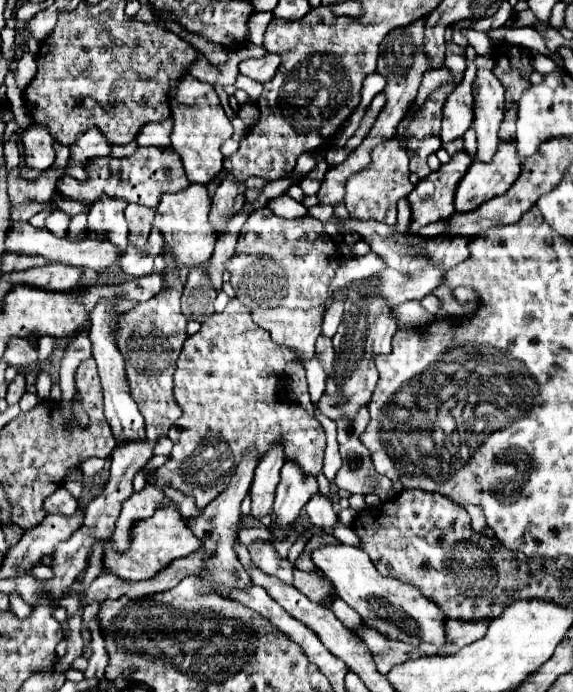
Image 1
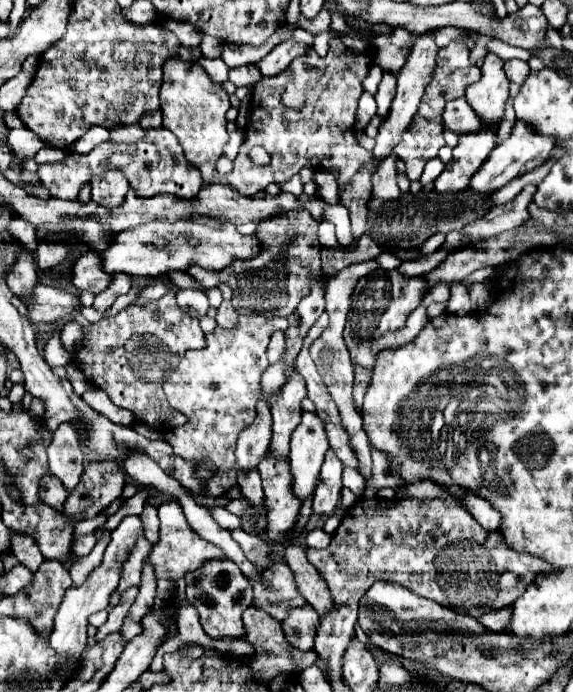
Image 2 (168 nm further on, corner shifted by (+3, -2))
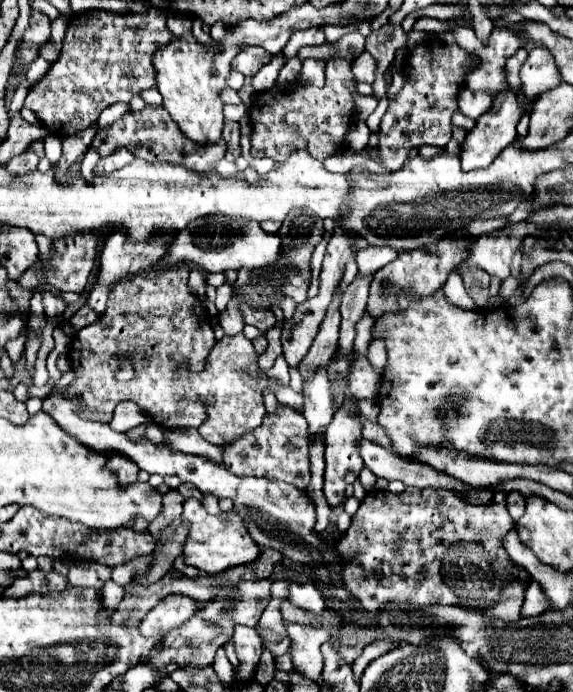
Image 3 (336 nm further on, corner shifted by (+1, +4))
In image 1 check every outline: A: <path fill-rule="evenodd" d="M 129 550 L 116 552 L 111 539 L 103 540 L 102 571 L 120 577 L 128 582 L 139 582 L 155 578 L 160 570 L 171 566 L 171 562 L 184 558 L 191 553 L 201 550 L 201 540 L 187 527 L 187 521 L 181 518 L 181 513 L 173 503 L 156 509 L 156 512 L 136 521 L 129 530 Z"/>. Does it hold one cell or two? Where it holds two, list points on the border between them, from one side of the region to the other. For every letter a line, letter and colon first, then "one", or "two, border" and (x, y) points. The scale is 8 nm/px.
A: one

